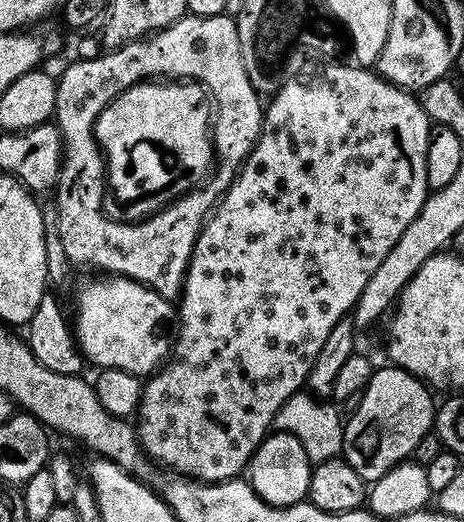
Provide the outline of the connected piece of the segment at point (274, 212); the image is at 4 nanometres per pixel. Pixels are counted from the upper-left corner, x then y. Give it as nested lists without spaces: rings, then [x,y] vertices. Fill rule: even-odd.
[[[329,62],[325,66],[329,67],[321,73],[320,79],[312,79],[309,83],[281,82],[280,88],[267,100],[264,107],[264,124],[258,141],[252,146],[252,152],[200,228],[184,278],[184,290],[178,296],[180,332],[177,335],[175,332],[174,335],[174,358],[165,362],[143,384],[146,399],[140,399],[138,417],[146,417],[148,421],[138,421],[135,424],[140,447],[145,455],[153,464],[160,466],[161,463],[164,466],[161,468],[169,472],[187,475],[189,479],[199,479],[202,483],[221,483],[223,479],[237,478],[243,472],[240,470],[243,467],[245,470],[251,464],[256,448],[269,434],[284,402],[307,384],[311,367],[331,329],[340,318],[355,308],[358,297],[362,297],[362,289],[366,289],[370,277],[374,277],[374,269],[378,269],[386,253],[390,253],[390,249],[398,245],[398,237],[406,233],[428,199],[430,188],[426,181],[426,149],[430,120],[426,117],[419,98],[413,92],[386,82],[367,66],[336,62]]]

